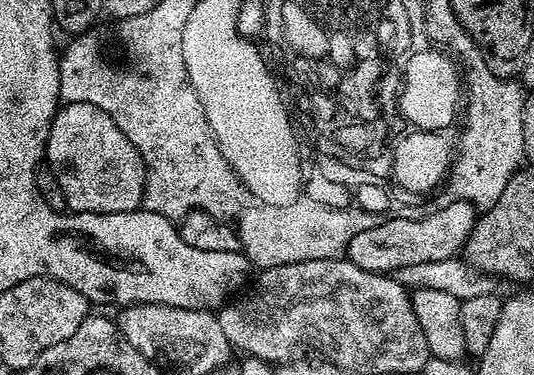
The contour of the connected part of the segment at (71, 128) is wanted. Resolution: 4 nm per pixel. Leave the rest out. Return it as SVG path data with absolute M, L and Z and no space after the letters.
M63 103L60 106L49 129L45 163L56 175L57 185L61 185L68 212L121 213L142 208L147 170L141 153L135 148L133 141L129 141L129 137L125 137L125 133L117 129L117 121L113 121L113 117L105 113L105 109L97 109L97 105Z

